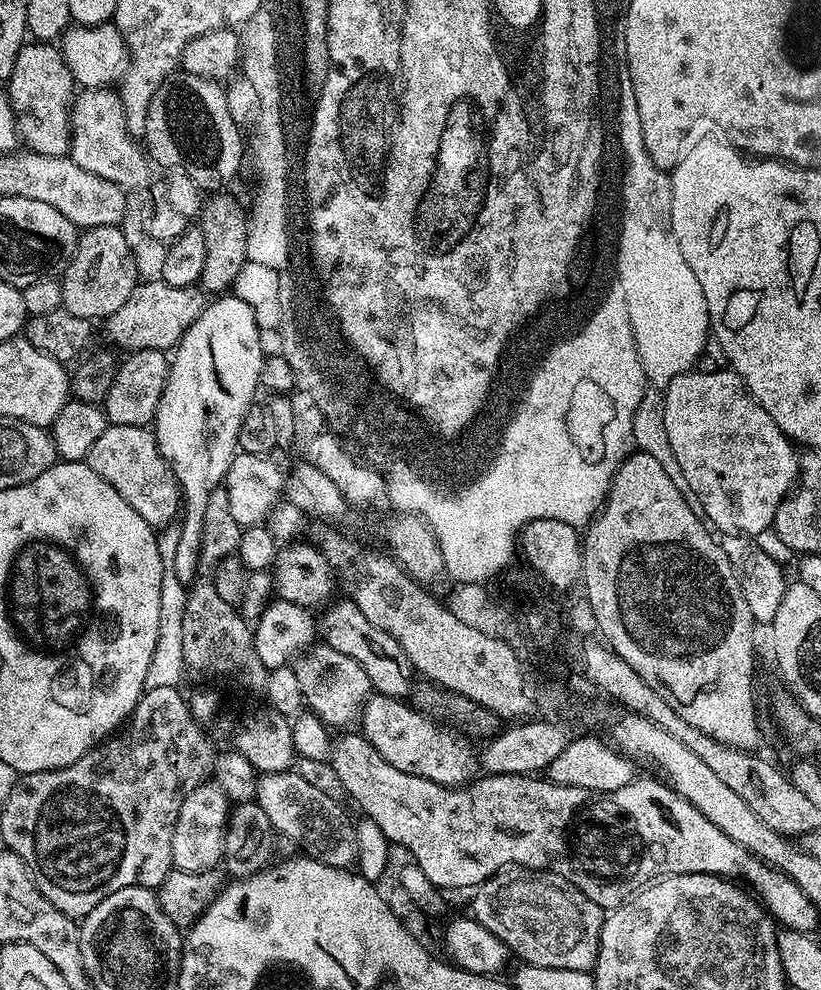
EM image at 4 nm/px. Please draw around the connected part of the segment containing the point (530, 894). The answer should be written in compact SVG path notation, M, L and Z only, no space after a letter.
M501 868L495 872L484 884L475 889L471 893L472 909L470 915L473 920L477 920L482 926L486 926L486 930L490 930L490 934L494 934L498 938L502 938L502 942L508 947L509 953L513 957L521 956L519 959L526 964L534 966L554 966L558 970L582 970L583 972L592 972L596 966L598 958L598 950L600 949L600 939L602 938L602 926L604 925L605 909L598 906L598 902L590 902L590 898L586 898L586 894L582 894L582 890L578 890L572 884L566 884L562 877L553 872L534 872L530 868Z

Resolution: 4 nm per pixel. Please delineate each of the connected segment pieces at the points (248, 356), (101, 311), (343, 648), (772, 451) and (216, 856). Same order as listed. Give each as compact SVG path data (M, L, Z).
M224 294L213 302L205 303L195 322L186 330L170 356L166 386L158 402L154 431L158 450L172 465L176 481L180 483L186 505L182 510L181 538L175 553L175 574L185 585L191 585L200 568L200 543L205 543L204 515L213 503L216 487L223 485L230 470L232 459L238 453L239 430L247 410L257 399L256 387L264 372L264 344L254 310L234 294Z
M120 226L85 228L79 233L74 258L62 274L63 307L78 318L103 321L123 306L138 283L134 254L126 244Z
M343 599L337 604L329 603L323 609L324 617L319 617L318 632L323 643L346 654L346 658L354 658L354 662L358 662L358 666L366 670L366 678L370 678L373 689L379 695L407 697L407 692L412 688L414 669L410 658L406 658L406 650L402 650L402 646L398 646L398 642L394 642L394 638L386 634L386 630L378 630L378 626L373 626L353 600Z
M731 370L696 371L678 374L662 392L666 435L674 458L681 466L691 499L698 505L703 519L717 533L724 536L759 537L759 532L764 532L767 528L769 531L773 527L778 506L788 499L798 483L800 462L798 452L795 452L797 449L774 422L774 418L764 412L764 407L744 387L739 374Z
M213 782L199 784L182 802L172 839L172 862L182 871L210 871L224 859L224 839L228 829L230 801Z

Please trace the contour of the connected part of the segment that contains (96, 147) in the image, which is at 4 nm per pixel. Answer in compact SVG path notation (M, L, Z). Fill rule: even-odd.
M111 87L85 88L77 91L68 121L72 127L70 155L74 163L78 166L101 164L105 169L106 180L114 182L126 192L130 192L132 188L149 185L151 163L141 141L132 136L126 126L126 114L122 114L119 91Z

